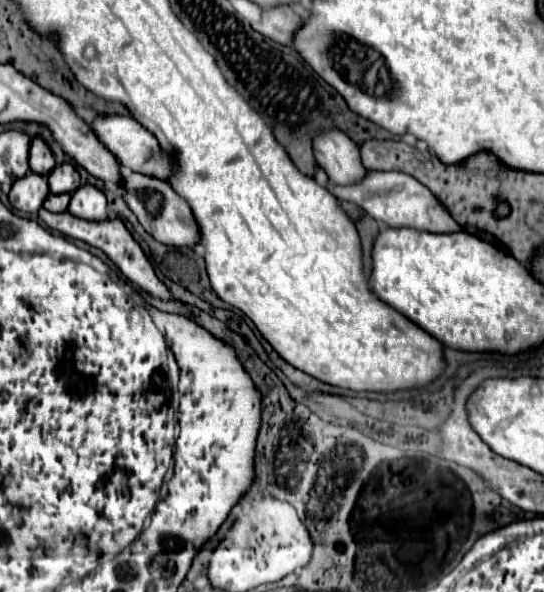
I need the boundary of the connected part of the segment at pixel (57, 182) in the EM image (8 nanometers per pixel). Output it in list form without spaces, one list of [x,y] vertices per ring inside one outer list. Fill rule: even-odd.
[[[72,164],[56,166],[48,176],[48,186],[52,194],[74,194],[80,188],[80,174]]]

